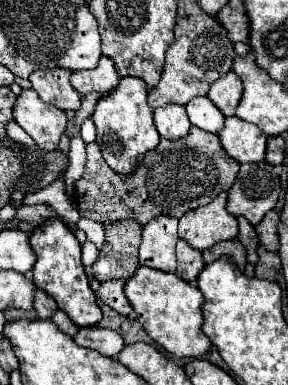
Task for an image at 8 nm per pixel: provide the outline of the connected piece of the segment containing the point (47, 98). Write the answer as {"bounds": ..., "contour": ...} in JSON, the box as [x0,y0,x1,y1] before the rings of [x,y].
{"bounds":[29,69,81,111],"contour":[[[39,69],[29,77],[29,81],[41,101],[59,107],[61,111],[77,111],[81,105],[81,95],[69,85],[69,77],[69,69]]]}

